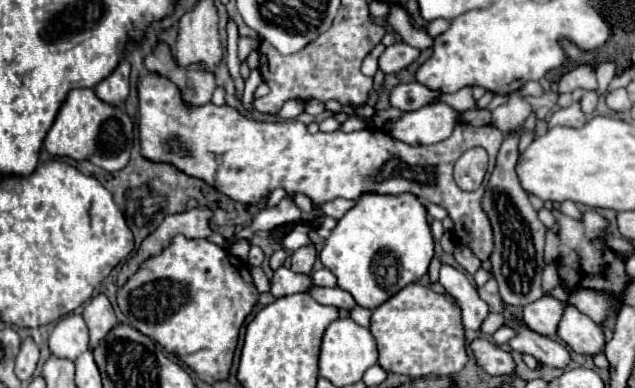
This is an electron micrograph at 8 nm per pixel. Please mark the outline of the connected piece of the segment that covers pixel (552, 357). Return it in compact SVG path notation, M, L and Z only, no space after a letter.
M515 326L517 336L509 342L509 346L521 354L531 354L539 364L551 366L551 368L565 368L571 362L569 350L561 346L559 342L541 336L525 326Z

